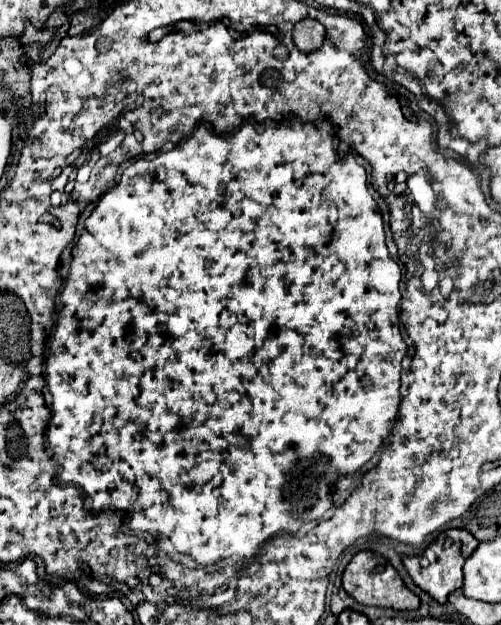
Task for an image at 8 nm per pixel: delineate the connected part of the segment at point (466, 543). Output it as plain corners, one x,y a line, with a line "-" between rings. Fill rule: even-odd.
448,529
444,533
444,543
446,543
446,547
442,547
436,553
436,557
432,557
432,559
430,557
406,557
404,559
404,567
406,567
408,575
412,577
412,581
422,591
426,591
432,599
436,599
440,605
446,603
446,599
452,591
462,587
462,565
478,547
478,541
466,529

